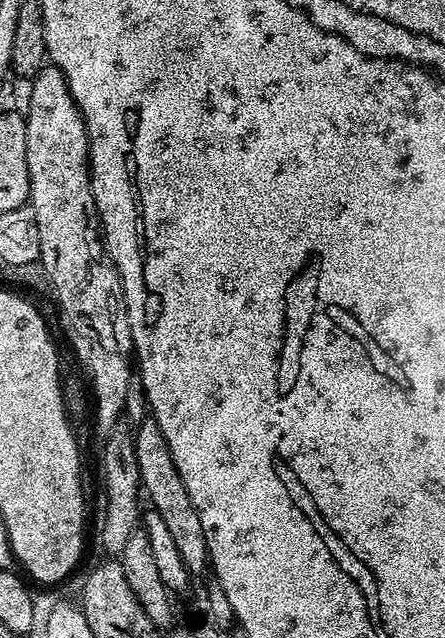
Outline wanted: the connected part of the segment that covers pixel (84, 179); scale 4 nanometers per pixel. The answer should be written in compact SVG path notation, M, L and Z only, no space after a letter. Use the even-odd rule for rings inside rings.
M44 66L32 78L32 94L25 101L26 137L28 146L28 178L30 179L29 208L36 214L40 226L40 262L50 279L49 287L56 297L60 313L60 327L70 339L77 363L86 367L89 387L92 389L92 424L106 438L120 422L125 410L127 387L132 373L134 343L130 337L130 323L124 302L120 274L106 253L98 211L90 189L90 139L86 123L68 90L68 82L60 69Z

